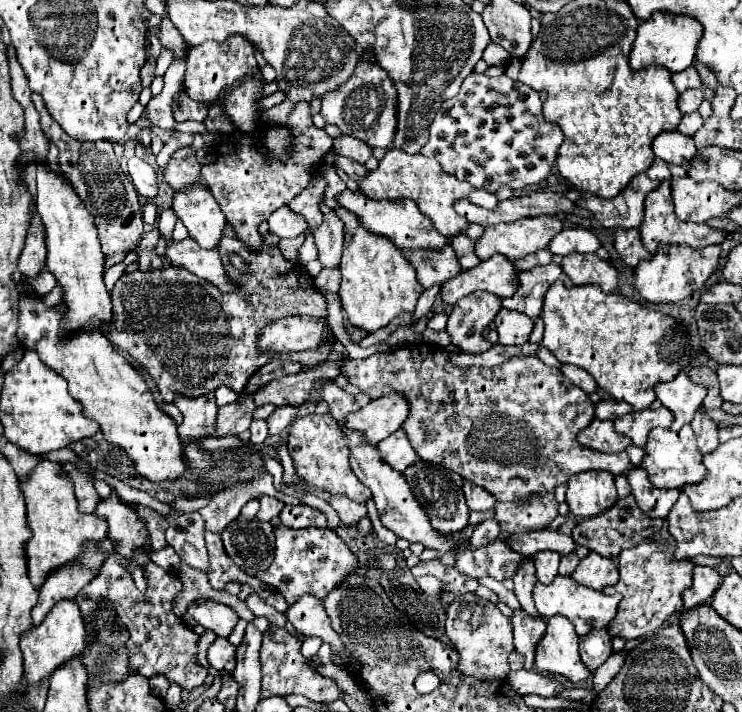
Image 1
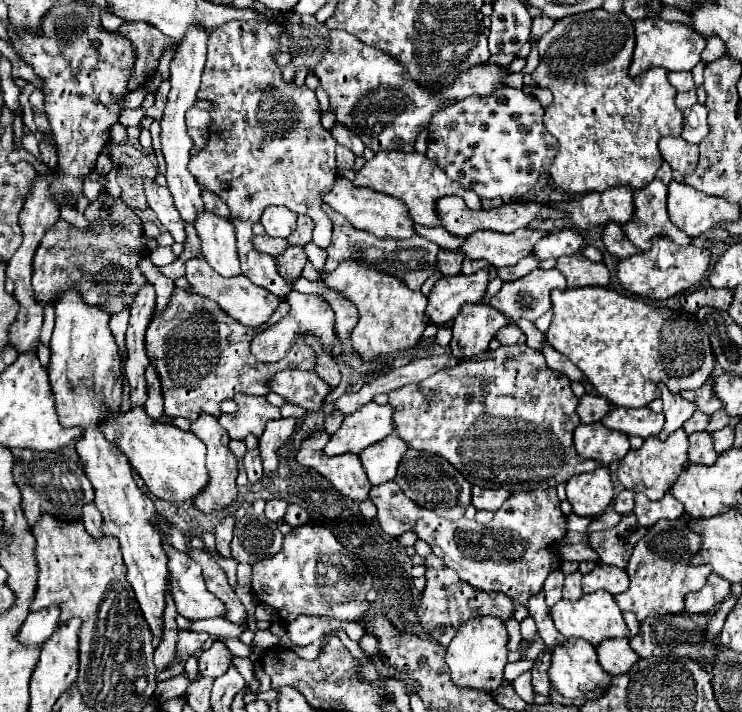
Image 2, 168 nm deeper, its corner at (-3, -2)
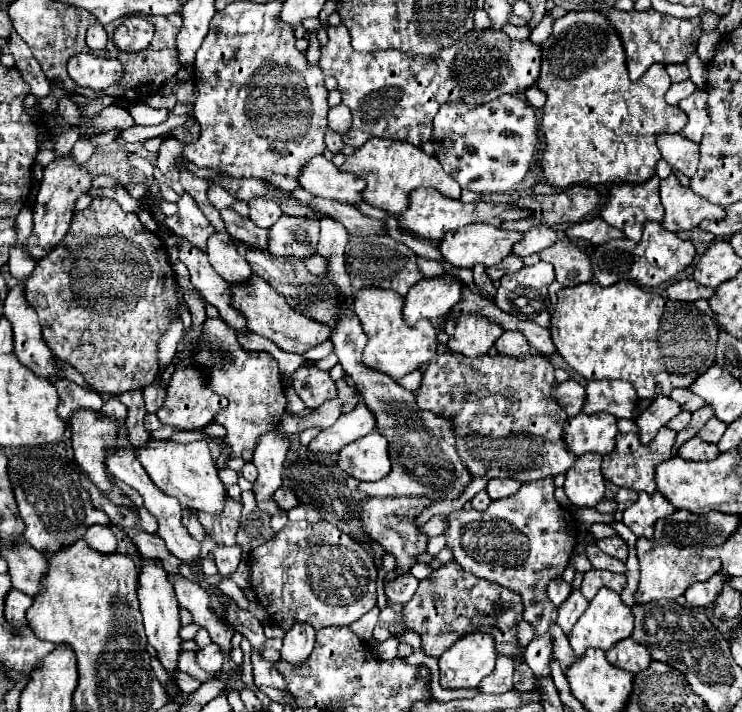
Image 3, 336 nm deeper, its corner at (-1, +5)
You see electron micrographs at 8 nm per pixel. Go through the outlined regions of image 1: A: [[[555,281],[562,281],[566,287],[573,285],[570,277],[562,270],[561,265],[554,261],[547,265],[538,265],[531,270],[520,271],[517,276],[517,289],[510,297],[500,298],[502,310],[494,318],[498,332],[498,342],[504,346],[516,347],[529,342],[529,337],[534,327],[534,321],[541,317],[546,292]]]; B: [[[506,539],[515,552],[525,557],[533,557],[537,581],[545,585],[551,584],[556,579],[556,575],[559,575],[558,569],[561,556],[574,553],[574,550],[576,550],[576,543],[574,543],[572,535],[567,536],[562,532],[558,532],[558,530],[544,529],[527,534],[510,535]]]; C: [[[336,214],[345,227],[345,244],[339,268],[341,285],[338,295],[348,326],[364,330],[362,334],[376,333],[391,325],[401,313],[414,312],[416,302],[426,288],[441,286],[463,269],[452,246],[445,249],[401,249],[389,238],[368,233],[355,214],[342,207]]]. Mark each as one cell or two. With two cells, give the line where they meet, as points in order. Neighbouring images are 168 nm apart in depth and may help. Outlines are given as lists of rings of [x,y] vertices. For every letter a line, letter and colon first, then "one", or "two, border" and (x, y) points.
A: two, border (502, 307), (524, 313), (533, 321)
B: two, border (561, 555), (557, 551), (548, 548), (537, 551), (533, 556)
C: two, border (401, 249), (402, 255), (413, 268), (417, 282), (424, 289)

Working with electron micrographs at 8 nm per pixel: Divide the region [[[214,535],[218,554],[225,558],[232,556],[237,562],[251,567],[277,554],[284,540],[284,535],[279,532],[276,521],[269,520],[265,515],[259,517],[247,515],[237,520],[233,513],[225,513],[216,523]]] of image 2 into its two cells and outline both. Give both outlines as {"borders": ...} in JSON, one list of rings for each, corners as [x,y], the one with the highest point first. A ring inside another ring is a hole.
{"borders":[[[[233,513],[223,514],[222,519],[216,523],[214,529],[215,541],[218,554],[225,558],[231,557],[230,542],[232,540],[232,534],[237,522],[237,518]]],[[[243,516],[237,520],[230,542],[231,556],[241,564],[266,561],[282,548],[284,535],[276,521],[263,516]]]]}

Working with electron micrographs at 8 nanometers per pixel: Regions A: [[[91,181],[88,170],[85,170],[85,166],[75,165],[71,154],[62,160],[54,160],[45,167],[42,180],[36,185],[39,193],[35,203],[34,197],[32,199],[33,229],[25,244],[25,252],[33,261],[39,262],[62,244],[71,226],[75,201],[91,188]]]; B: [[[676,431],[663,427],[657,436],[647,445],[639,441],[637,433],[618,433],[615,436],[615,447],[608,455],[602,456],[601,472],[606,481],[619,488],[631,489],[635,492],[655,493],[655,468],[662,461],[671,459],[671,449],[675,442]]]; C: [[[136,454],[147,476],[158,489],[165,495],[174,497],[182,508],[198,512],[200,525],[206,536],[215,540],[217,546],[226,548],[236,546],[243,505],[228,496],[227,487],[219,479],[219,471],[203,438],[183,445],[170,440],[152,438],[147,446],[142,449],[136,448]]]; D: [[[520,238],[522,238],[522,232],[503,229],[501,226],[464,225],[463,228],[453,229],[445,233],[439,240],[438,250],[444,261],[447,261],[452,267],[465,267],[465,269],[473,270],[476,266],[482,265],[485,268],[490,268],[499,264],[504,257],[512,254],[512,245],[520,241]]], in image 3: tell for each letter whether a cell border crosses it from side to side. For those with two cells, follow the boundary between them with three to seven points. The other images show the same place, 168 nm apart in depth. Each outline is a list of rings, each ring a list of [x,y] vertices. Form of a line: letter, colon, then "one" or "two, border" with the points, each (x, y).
A: one
B: one
C: two, border (227, 495), (222, 510), (217, 514), (204, 511), (198, 512)
D: one

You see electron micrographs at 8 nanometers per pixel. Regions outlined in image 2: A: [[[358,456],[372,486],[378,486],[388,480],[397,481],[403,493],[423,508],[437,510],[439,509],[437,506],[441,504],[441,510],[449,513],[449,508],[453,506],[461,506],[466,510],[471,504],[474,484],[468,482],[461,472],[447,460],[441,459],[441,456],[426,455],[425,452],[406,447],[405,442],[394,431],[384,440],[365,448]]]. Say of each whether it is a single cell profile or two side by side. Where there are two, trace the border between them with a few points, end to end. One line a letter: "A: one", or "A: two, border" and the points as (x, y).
A: two, border (408, 448), (396, 468), (394, 479)

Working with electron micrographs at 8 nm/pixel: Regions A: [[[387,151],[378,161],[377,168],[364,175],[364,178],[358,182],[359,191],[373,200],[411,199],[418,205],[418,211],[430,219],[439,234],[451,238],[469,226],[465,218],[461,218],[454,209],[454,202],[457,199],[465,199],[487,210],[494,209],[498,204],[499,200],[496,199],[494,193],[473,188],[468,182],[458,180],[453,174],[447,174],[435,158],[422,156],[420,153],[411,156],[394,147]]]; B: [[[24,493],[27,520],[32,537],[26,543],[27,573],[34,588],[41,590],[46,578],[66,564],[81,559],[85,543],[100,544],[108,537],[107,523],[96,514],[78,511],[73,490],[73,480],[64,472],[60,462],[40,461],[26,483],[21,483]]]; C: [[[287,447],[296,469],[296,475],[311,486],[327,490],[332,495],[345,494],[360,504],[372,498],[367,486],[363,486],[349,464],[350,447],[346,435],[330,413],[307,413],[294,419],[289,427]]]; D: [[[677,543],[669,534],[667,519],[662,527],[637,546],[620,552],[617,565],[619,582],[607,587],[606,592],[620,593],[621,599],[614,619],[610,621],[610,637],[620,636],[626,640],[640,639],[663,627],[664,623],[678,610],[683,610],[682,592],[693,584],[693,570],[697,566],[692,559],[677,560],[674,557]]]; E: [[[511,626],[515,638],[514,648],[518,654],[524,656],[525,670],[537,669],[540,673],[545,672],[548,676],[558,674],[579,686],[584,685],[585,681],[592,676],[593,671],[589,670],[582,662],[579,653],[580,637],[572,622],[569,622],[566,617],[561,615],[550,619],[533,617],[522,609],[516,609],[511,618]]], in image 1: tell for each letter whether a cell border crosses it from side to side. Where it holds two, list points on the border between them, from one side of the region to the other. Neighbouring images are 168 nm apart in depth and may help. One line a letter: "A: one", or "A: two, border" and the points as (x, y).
A: one
B: one
C: one
D: one
E: two, border (547, 619), (545, 631), (534, 648), (535, 668)

